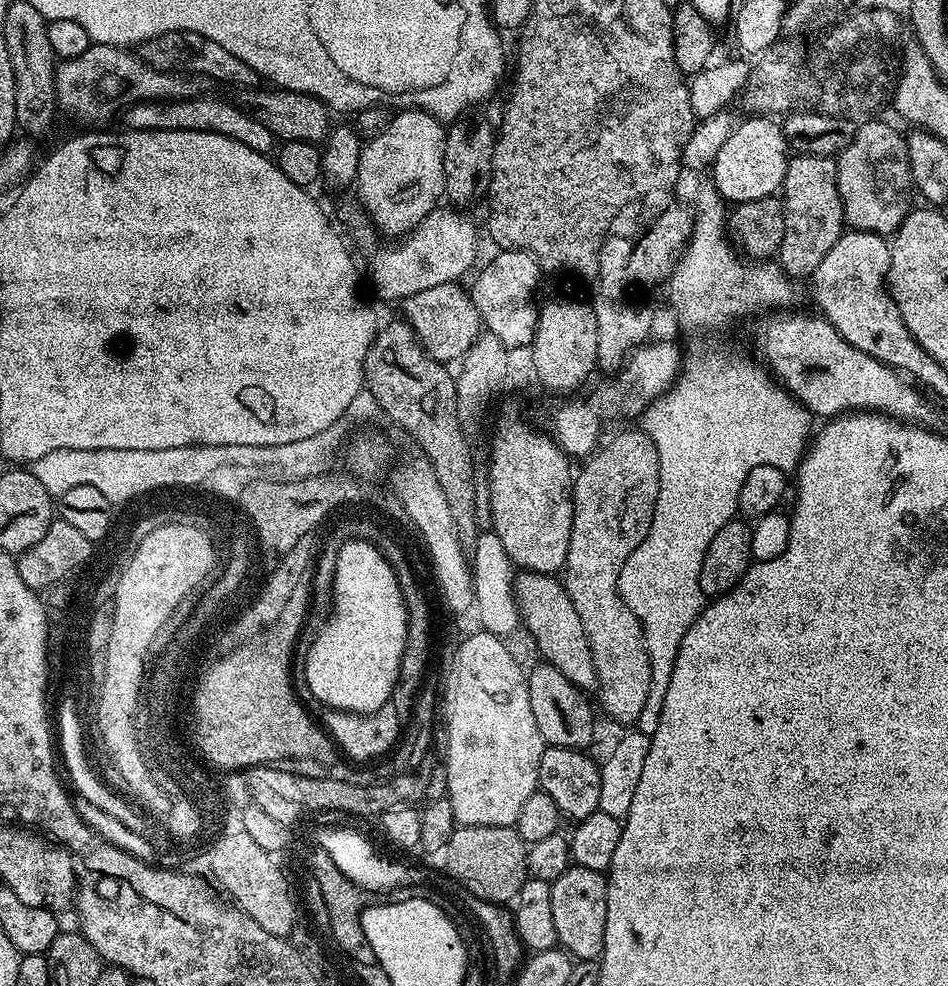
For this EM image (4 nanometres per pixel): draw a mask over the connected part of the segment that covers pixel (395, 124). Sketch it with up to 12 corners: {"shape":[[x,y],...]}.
{"shape":[[405,108],[361,147],[354,191],[403,237],[445,195],[447,136]]}

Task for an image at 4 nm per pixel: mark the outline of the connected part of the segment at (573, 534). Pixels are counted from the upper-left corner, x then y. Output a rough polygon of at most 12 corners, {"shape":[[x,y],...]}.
{"shape":[[645,432],[591,453],[572,485],[562,583],[600,704],[639,721],[652,663],[618,590],[660,485]]}

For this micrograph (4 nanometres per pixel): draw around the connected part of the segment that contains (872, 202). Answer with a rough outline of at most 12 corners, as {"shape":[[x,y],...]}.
{"shape":[[865,119],[835,157],[845,225],[888,238],[910,211],[905,137]]}

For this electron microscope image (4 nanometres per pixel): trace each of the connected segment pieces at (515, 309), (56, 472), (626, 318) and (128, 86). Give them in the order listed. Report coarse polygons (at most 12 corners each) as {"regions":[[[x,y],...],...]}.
{"regions":[[[500,250],[475,273],[481,325],[515,350],[531,345],[542,269]],[[54,450],[30,470],[53,498],[109,501],[173,484],[170,450]],[[672,204],[637,244],[609,235],[590,303],[597,369],[615,374],[653,335],[624,295],[672,275],[693,213]],[[92,43],[55,65],[57,105],[84,126],[122,105],[186,100],[191,75]]]}

